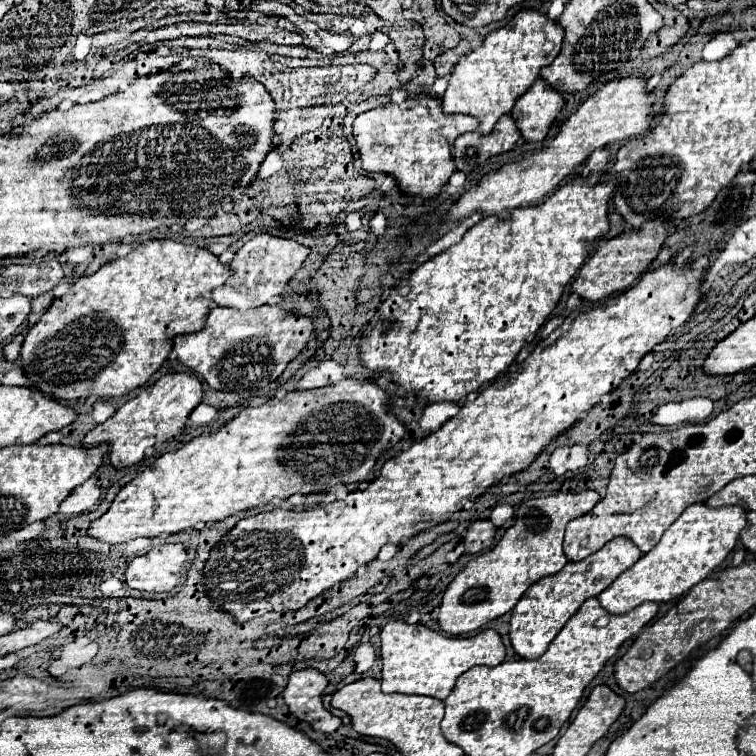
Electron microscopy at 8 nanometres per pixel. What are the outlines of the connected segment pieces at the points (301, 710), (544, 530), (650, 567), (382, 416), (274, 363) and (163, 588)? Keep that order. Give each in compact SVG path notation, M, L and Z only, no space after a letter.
M299 669L289 675L289 683L283 691L283 699L289 711L307 721L315 731L333 733L341 725L339 717L333 717L321 701L321 695L327 687L327 677L317 669Z
M557 491L549 497L525 501L515 513L517 517L513 527L505 531L501 541L487 553L471 559L465 569L449 583L439 607L439 627L455 637L477 631L487 621L511 611L535 581L545 575L559 573L567 563L561 547L565 525L571 519L589 513L599 503L599 499L601 497L597 491Z
M705 503L689 505L681 517L663 533L653 551L643 555L631 569L621 573L597 599L611 615L621 615L643 601L671 601L685 595L693 585L703 581L735 547L743 525L747 523L741 507L707 507Z
M343 379L335 385L329 385L329 387L319 387L319 389L305 389L305 391L291 391L287 393L283 399L271 399L259 407L249 407L249 409L243 409L237 419L233 419L231 423L223 425L217 433L213 435L207 435L207 437L197 437L189 443L185 443L181 449L173 451L173 453L165 453L161 455L155 465L147 467L143 473L139 473L131 483L127 483L115 497L115 501L111 503L109 511L105 515L101 515L97 521L91 523L89 527L89 535L91 537L97 537L105 543L127 543L131 539L137 539L137 537L157 537L157 535L163 535L163 533L179 533L179 531L185 531L185 529L195 529L199 527L199 523L219 523L239 511L247 511L251 507L261 507L261 505L267 505L267 503L279 503L279 501L285 501L289 499L291 495L295 493L319 493L319 491L325 491L329 487L335 487L339 483L357 483L357 481L365 481L365 477L369 475L369 471L373 469L375 461L387 451L391 449L397 441L403 439L405 435L405 425L387 409L389 405L389 397L387 393L371 379L365 379L365 381L359 381L359 379Z
M263 305L249 311L213 307L207 325L197 333L177 335L173 349L179 361L199 373L217 391L249 391L275 381L285 367L309 343L313 323L305 315L295 315L279 305Z
M181 543L159 545L147 555L135 557L129 563L125 571L125 583L137 591L169 593L181 583L185 563L187 551Z

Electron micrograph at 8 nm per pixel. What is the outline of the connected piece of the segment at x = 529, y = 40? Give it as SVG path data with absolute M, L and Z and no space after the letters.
M519 11L505 29L491 31L483 45L469 55L461 57L453 67L449 87L441 97L441 107L447 115L473 115L479 119L481 135L491 133L499 117L507 115L515 101L533 85L539 71L551 65L563 43L563 29L559 23L549 21L539 11Z

